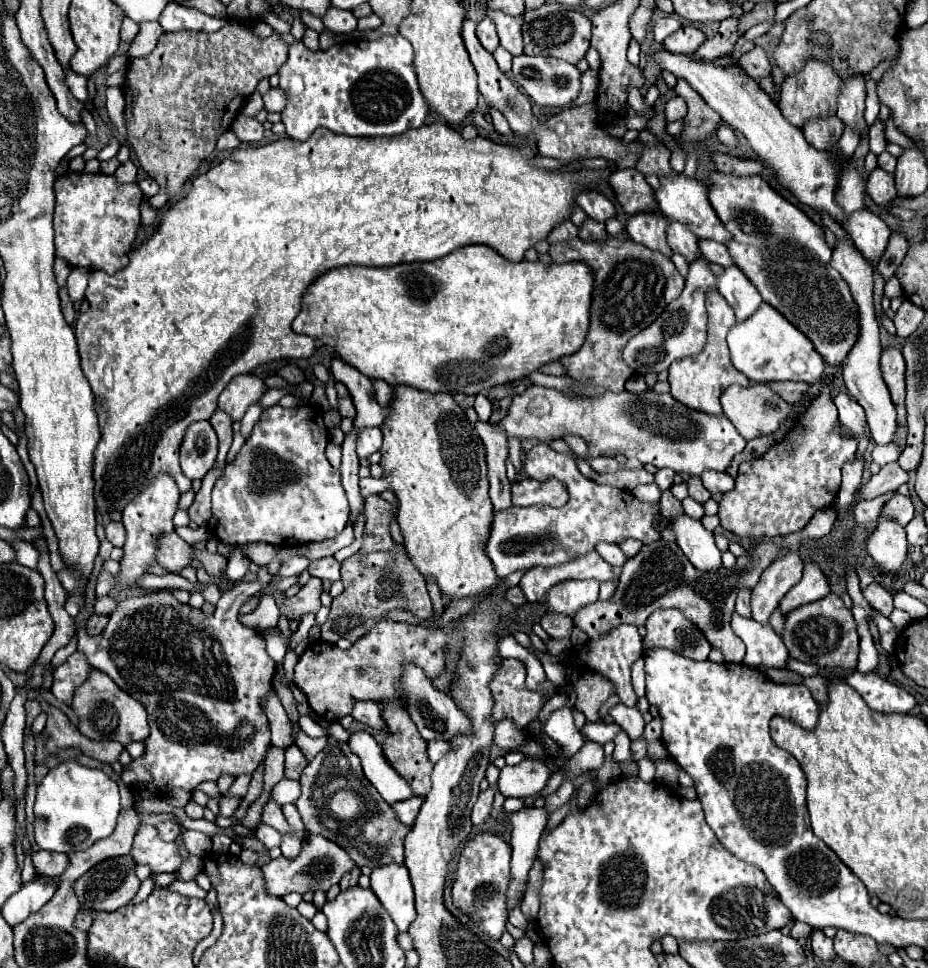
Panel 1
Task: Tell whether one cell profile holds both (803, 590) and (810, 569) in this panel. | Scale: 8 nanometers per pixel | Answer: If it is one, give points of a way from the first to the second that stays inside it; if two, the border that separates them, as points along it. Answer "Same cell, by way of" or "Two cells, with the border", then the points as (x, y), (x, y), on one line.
Same cell, by way of (808, 580)

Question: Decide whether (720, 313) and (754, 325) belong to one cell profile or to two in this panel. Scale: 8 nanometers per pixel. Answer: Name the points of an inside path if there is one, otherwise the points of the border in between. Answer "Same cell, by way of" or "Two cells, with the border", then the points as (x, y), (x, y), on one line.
Two cells, with the border (738, 321), (729, 330), (726, 337), (730, 350), (730, 359), (733, 366), (747, 376), (752, 383)

